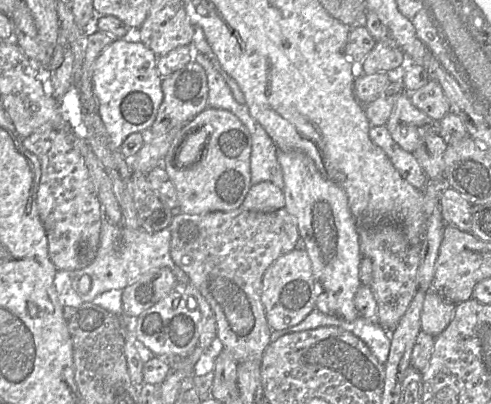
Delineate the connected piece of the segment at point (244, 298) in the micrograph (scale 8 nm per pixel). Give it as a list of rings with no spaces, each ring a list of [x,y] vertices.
[[[238,208],[204,214],[174,214],[169,226],[170,256],[208,302],[215,321],[221,349],[228,351],[237,363],[261,361],[270,343],[269,327],[261,302],[262,278],[267,268],[280,256],[292,251],[299,238],[296,220],[283,208],[274,212],[258,212]]]

